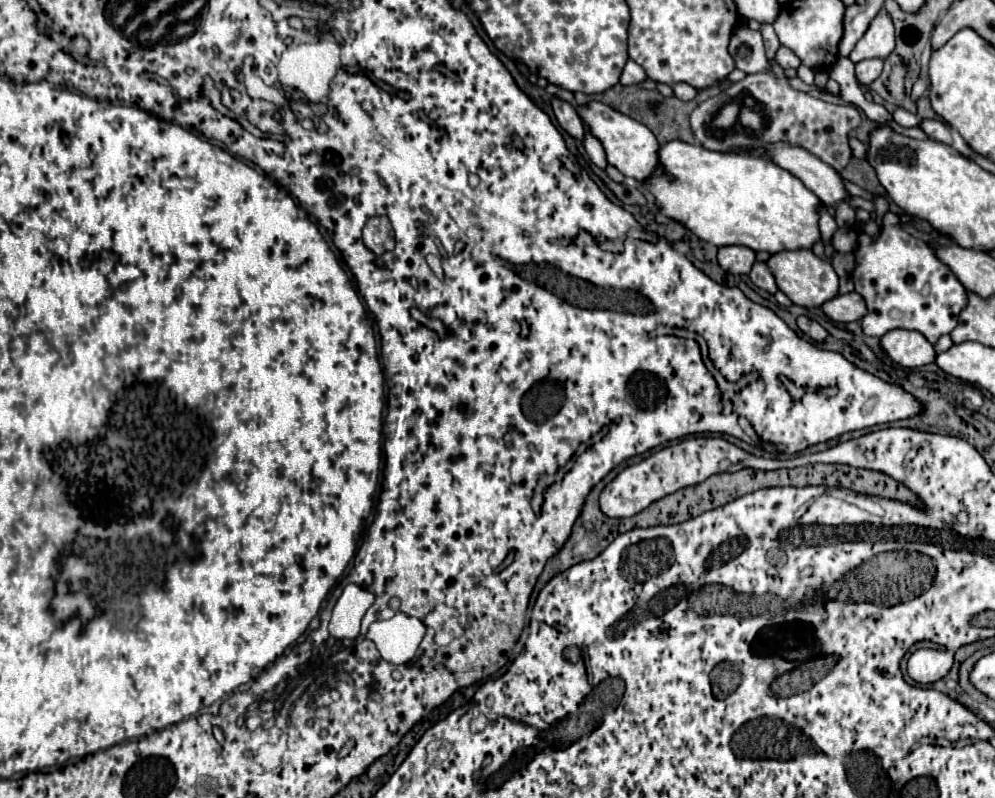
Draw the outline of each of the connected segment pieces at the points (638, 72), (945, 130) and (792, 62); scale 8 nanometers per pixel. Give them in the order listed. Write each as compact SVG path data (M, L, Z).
M630 59L630 61L626 63L626 67L624 67L624 71L622 71L620 83L622 83L622 85L634 85L634 83L640 83L640 81L644 81L644 79L646 79L644 69Z
M922 119L922 123L920 123L920 129L922 129L922 131L924 131L928 137L932 137L932 139L936 139L936 141L940 141L940 143L946 143L946 145L950 145L950 143L952 143L950 127L948 127L944 121Z
M780 47L774 55L774 61L784 69L796 69L800 65L800 59L788 47Z

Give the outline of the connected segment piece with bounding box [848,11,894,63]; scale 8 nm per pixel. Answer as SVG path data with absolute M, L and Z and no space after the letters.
M880 11L868 31L864 33L864 37L856 43L856 47L852 49L852 53L848 55L854 63L862 61L862 59L886 59L890 53L894 51L894 25L892 25L892 17L886 11Z

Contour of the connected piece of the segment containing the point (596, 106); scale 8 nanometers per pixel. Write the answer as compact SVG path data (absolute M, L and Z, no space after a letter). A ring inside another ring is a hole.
M590 101L588 105L578 105L576 111L578 111L584 127L602 143L608 163L612 167L616 167L624 177L644 181L644 177L648 177L648 173L652 173L652 169L656 167L658 141L646 125L642 125L642 123L634 121L632 117L618 113L610 105L598 103L598 101Z

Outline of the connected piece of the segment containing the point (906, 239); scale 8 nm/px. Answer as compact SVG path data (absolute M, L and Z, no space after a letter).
M888 211L876 237L858 235L854 249L856 267L852 281L856 293L866 301L868 313L860 319L864 335L882 337L892 329L920 331L932 345L958 325L960 313L968 305L968 293L958 277L936 257L936 249L902 229L900 217Z

